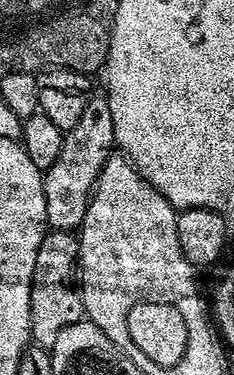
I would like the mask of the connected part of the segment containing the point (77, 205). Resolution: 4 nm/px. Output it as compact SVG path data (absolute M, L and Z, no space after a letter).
M93 95L77 119L77 127L63 134L63 147L57 163L43 173L45 191L45 215L51 229L75 231L82 226L85 211L91 202L91 192L95 189L95 180L101 175L107 158L116 148L113 135L113 114L109 111L106 96Z

